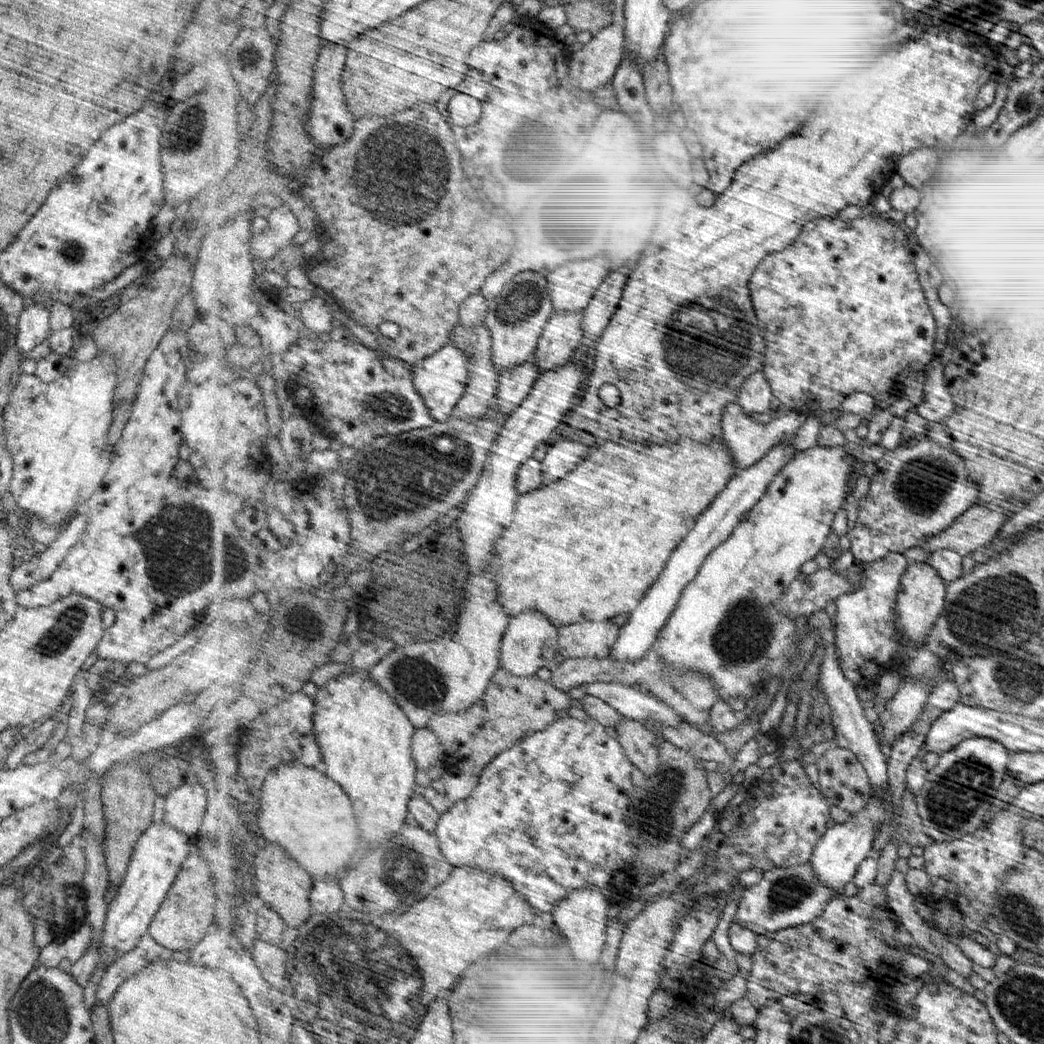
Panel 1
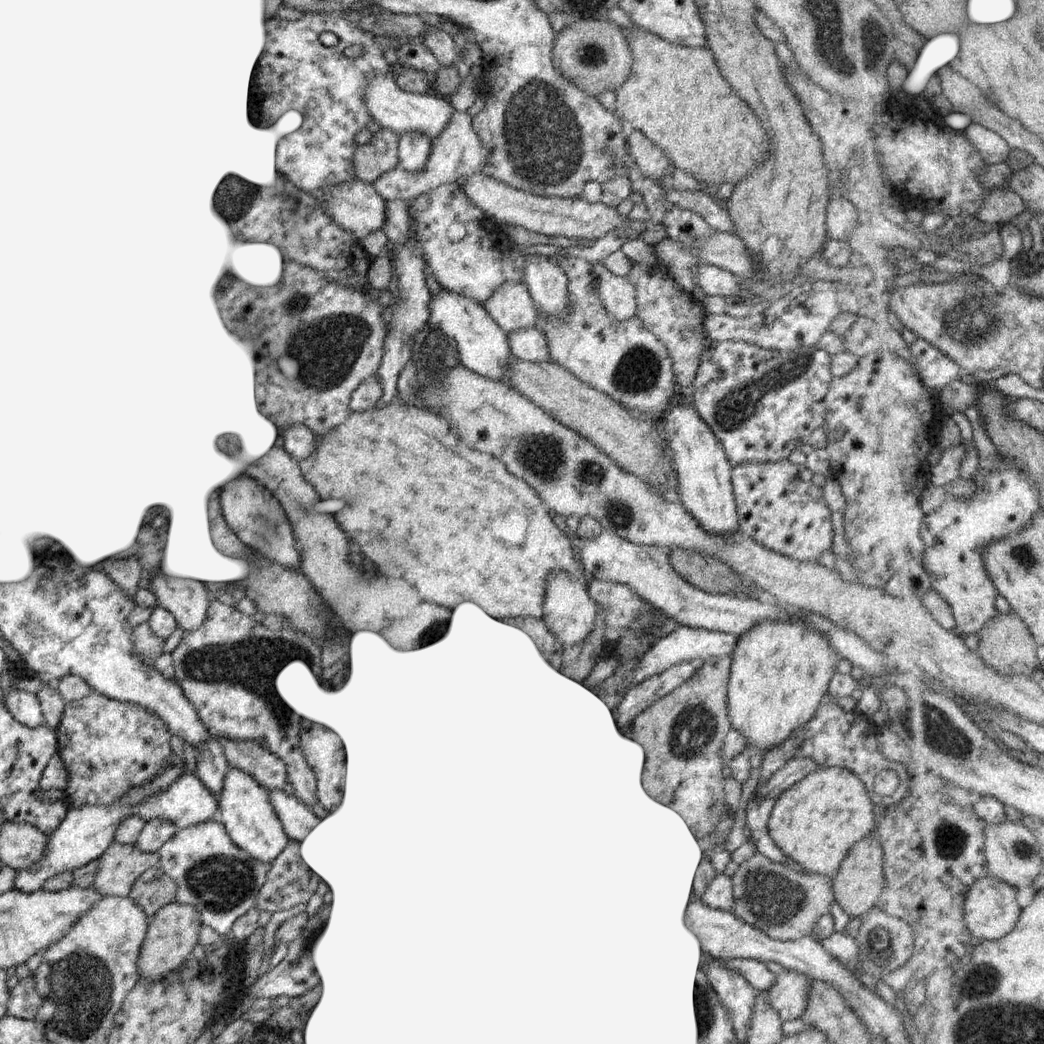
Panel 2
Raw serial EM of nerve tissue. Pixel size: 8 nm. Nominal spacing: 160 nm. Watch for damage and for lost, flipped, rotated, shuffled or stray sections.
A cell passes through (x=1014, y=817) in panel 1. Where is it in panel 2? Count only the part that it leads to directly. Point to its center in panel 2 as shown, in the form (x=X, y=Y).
(x=21, y=847)

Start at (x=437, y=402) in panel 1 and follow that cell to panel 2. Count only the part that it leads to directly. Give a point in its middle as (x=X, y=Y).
(x=702, y=469)

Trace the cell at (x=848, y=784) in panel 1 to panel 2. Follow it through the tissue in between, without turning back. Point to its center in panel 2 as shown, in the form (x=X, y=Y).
(x=293, y=879)

